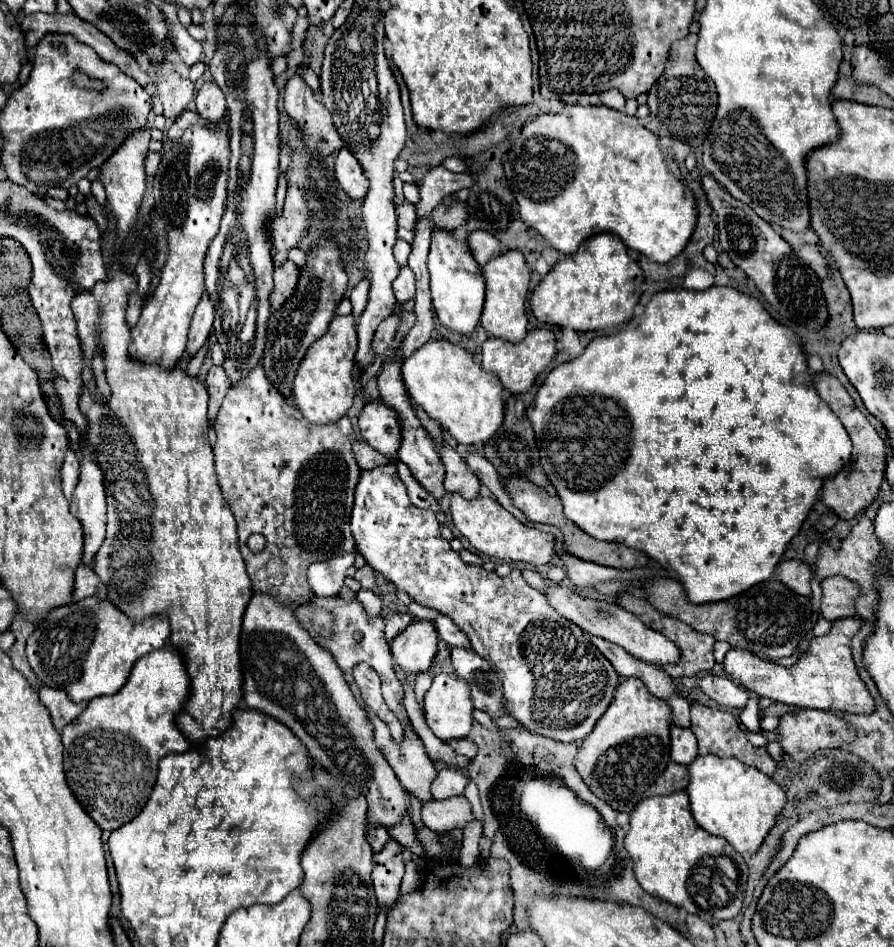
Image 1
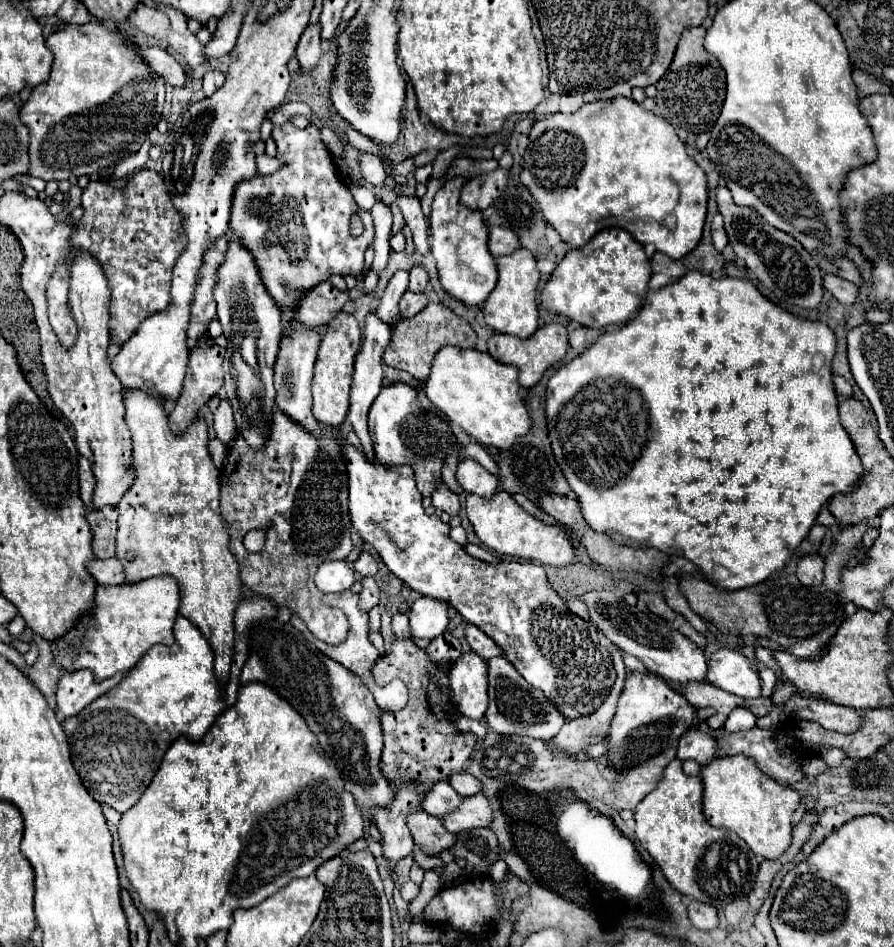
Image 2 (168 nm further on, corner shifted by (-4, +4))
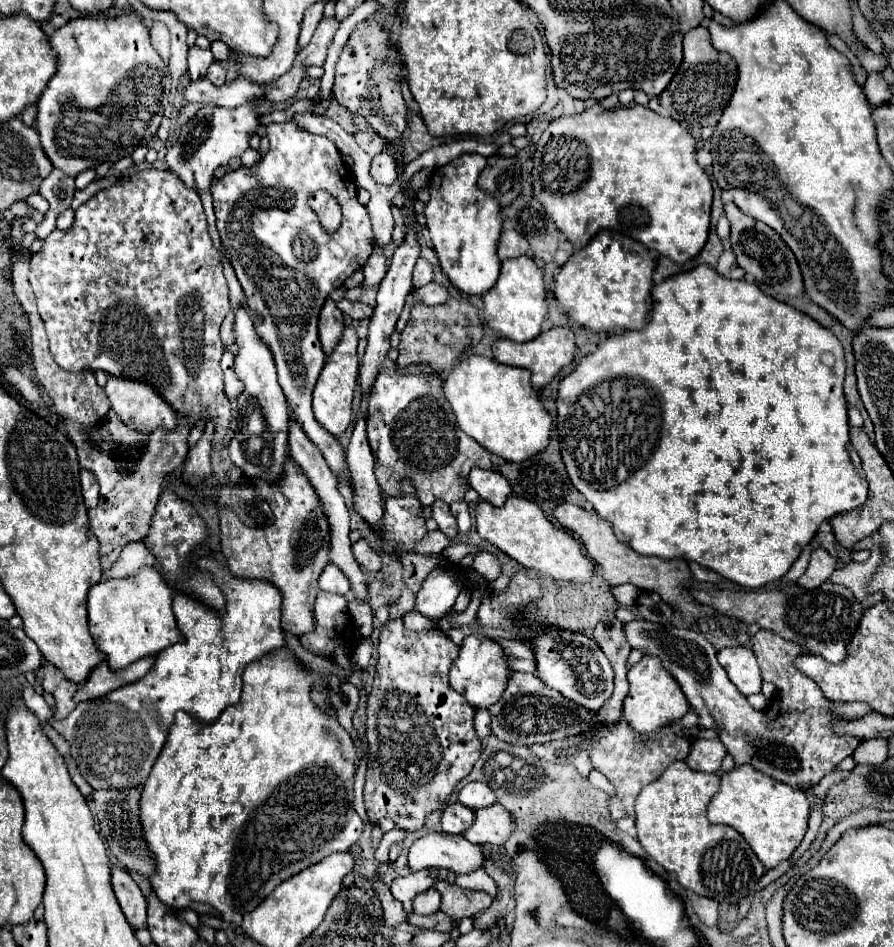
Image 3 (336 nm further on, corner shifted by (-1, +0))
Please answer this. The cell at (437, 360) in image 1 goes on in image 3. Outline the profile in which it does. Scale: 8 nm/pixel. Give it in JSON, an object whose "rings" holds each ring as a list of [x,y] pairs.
{"rings":[[[473,354],[445,378],[443,390],[463,432],[491,454],[507,462],[521,462],[549,446],[553,420],[531,386],[529,370],[505,366],[497,360]]]}

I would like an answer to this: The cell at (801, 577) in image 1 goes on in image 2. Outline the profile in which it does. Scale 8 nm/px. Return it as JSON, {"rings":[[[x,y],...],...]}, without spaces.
{"rings":[[[804,556],[798,562],[796,578],[804,586],[820,586],[822,578],[824,578],[824,560],[822,560],[822,556]]]}

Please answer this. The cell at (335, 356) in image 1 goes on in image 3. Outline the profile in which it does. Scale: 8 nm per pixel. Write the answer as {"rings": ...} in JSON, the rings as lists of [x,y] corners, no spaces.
{"rings":[[[345,328],[341,342],[337,344],[337,348],[333,350],[333,354],[327,358],[327,364],[317,380],[317,386],[313,390],[313,412],[317,422],[329,430],[333,436],[341,436],[353,414],[351,414],[351,406],[353,406],[353,394],[355,394],[355,386],[357,386],[357,376],[359,376],[359,358],[357,358],[357,334],[353,328]]]}

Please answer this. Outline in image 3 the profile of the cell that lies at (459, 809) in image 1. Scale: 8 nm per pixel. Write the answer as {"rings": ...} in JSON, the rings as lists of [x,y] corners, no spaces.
{"rings":[[[497,802],[489,808],[475,810],[475,822],[463,834],[463,838],[475,844],[505,844],[513,830],[515,818]]]}

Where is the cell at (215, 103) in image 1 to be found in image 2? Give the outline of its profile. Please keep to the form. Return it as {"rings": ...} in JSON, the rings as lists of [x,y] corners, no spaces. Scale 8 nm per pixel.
{"rings":[[[208,70],[204,74],[204,84],[202,84],[202,92],[204,96],[212,96],[222,84],[224,84],[224,74],[220,70]]]}

